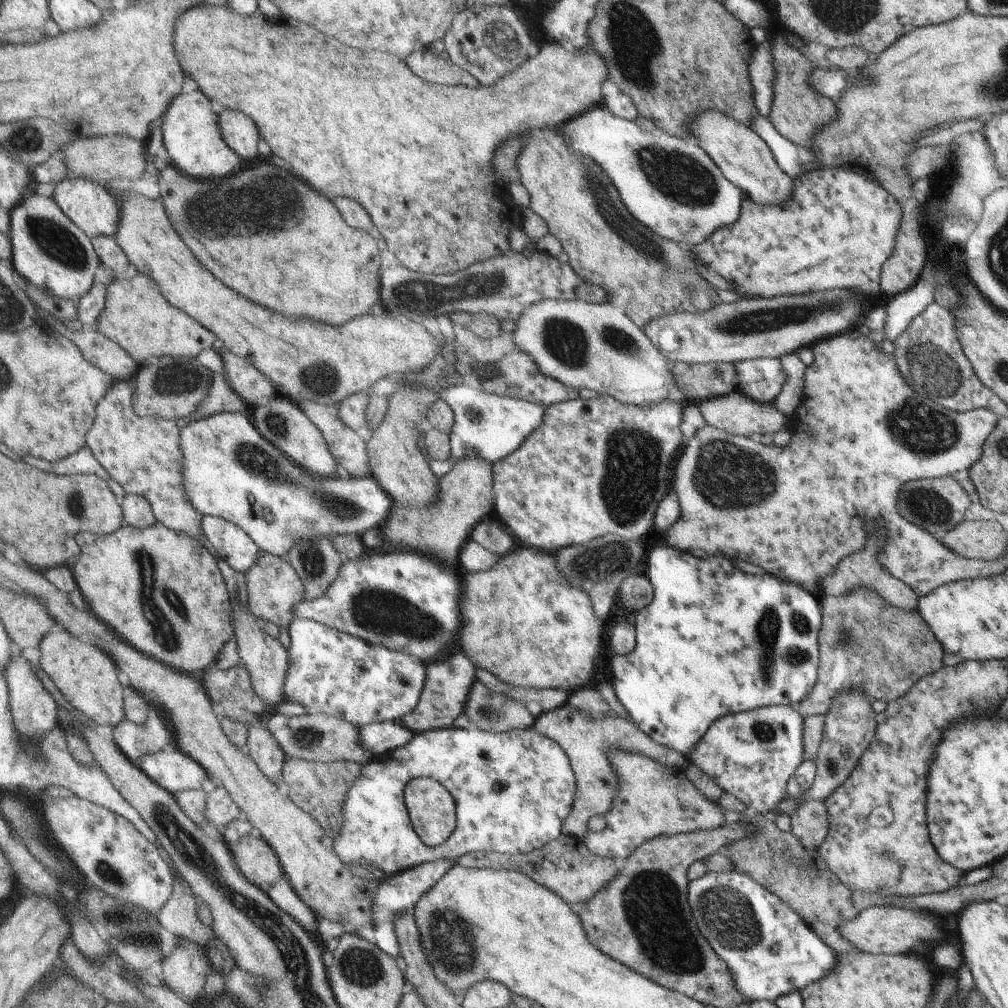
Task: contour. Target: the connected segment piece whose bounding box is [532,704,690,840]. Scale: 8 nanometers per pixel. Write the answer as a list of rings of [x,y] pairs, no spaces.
[[[566,704],[553,711],[543,712],[535,719],[532,728],[555,740],[565,749],[578,780],[578,791],[572,814],[566,818],[561,828],[562,834],[568,837],[584,840],[589,832],[589,820],[596,814],[604,814],[610,808],[617,793],[617,775],[609,762],[609,754],[612,751],[624,749],[633,754],[643,753],[662,765],[677,767],[680,770],[690,766],[690,762],[682,753],[654,742],[630,718],[621,719],[616,714],[605,719],[586,717]]]

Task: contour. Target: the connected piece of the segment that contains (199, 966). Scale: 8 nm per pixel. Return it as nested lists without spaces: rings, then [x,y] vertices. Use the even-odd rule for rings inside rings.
[[[179,937],[179,940],[182,950],[174,953],[164,964],[164,980],[194,1004],[202,998],[208,975],[215,971],[214,964],[210,960],[208,946],[188,937]]]

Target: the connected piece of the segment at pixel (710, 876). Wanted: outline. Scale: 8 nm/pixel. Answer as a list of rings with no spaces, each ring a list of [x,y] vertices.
[[[708,871],[701,878],[689,882],[687,897],[702,934],[730,968],[735,987],[748,1002],[757,1000],[775,1002],[778,997],[790,991],[801,992],[801,988],[817,982],[837,963],[837,952],[805,923],[795,909],[790,908],[780,897],[754,882],[743,872]]]

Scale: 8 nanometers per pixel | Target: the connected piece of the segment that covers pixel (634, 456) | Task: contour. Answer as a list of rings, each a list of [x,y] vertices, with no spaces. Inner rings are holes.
[[[600,394],[598,398],[591,399],[568,399],[567,401],[555,404],[552,407],[546,407],[545,413],[542,419],[542,424],[536,427],[536,430],[532,432],[532,434],[528,435],[526,440],[523,440],[523,443],[520,447],[516,448],[516,450],[512,451],[509,455],[506,455],[504,459],[500,459],[494,463],[493,468],[493,483],[494,483],[494,504],[496,512],[498,512],[498,516],[502,518],[502,522],[504,526],[508,526],[510,530],[512,530],[512,534],[515,536],[516,542],[521,541],[522,545],[526,547],[530,547],[533,549],[538,549],[541,551],[548,551],[550,553],[557,553],[561,549],[565,549],[566,547],[572,547],[576,545],[581,545],[584,543],[589,543],[591,540],[605,537],[606,535],[616,535],[621,537],[626,537],[627,539],[638,540],[644,534],[648,534],[653,526],[653,518],[657,512],[657,506],[660,504],[660,500],[664,498],[664,494],[666,494],[666,490],[668,490],[668,472],[670,472],[670,452],[672,452],[672,456],[676,457],[676,452],[680,450],[680,446],[682,444],[682,431],[680,430],[680,422],[682,422],[682,402],[677,401],[676,399],[666,399],[660,401],[659,403],[649,402],[645,405],[635,405],[628,404],[627,402],[623,402],[618,400],[616,397],[610,396],[608,394]]]

